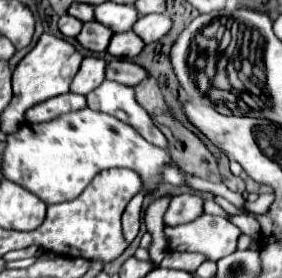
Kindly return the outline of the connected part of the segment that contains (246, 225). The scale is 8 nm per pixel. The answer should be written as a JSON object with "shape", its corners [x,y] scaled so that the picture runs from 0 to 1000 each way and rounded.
{"shape":[[[865,766],[865,773],[851,773],[851,781],[816,781],[816,795],[823,795],[837,817],[851,817],[865,845],[887,845],[894,860],[908,860],[908,853],[922,845],[922,802],[915,802],[894,773],[879,773],[879,766]]]}

